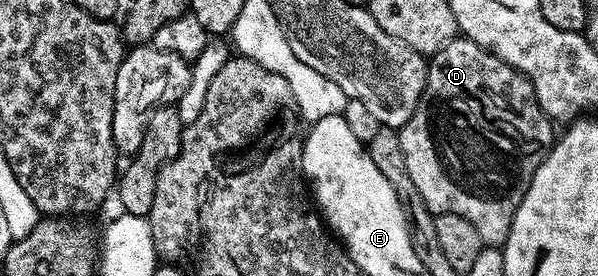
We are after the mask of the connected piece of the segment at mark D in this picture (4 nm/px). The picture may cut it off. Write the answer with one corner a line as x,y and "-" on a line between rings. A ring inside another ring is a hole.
458,36
428,59
425,90
411,120
400,127
399,133
407,176
411,176
411,184
415,184
426,208
434,216
463,216
463,220
479,231
485,246
501,248
535,172
553,148
553,129
554,123
541,111
533,86
521,73
496,58
490,50

